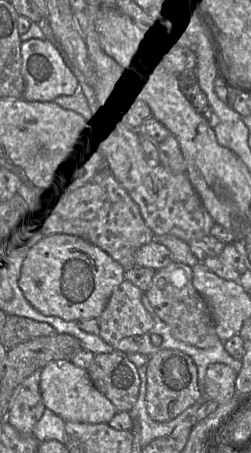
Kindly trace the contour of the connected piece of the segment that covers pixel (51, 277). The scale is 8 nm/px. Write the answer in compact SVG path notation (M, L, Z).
M47 231L30 250L19 285L29 303L43 315L77 322L101 316L113 292L125 280L125 272L120 263L90 241Z

